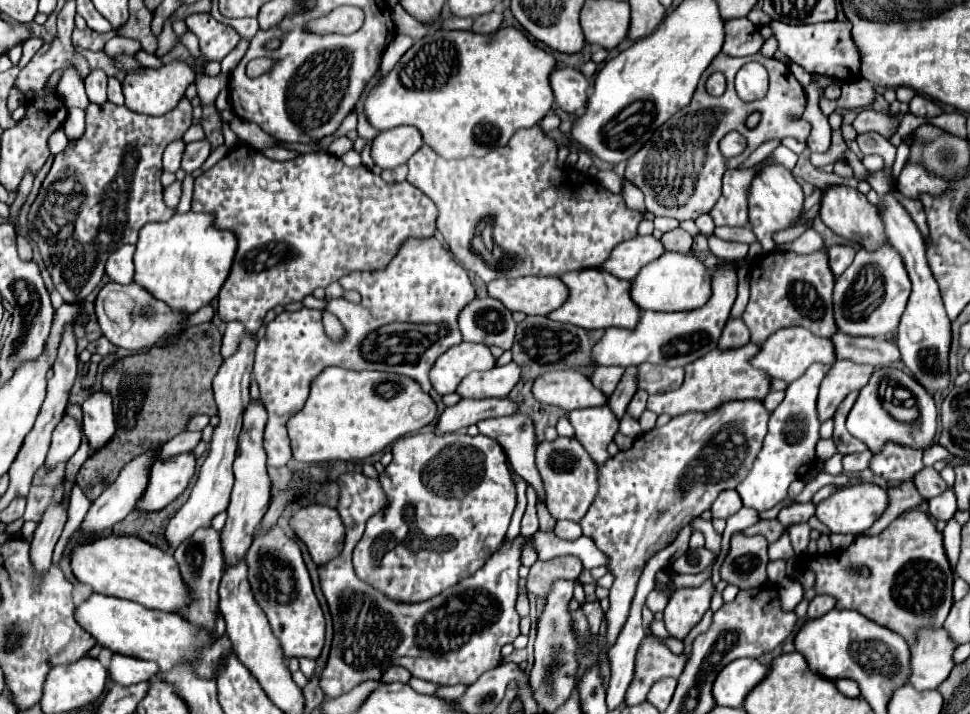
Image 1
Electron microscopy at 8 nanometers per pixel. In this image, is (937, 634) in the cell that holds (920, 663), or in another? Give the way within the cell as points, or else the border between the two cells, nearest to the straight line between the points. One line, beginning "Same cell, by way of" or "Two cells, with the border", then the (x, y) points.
Same cell, by way of (937, 649)

